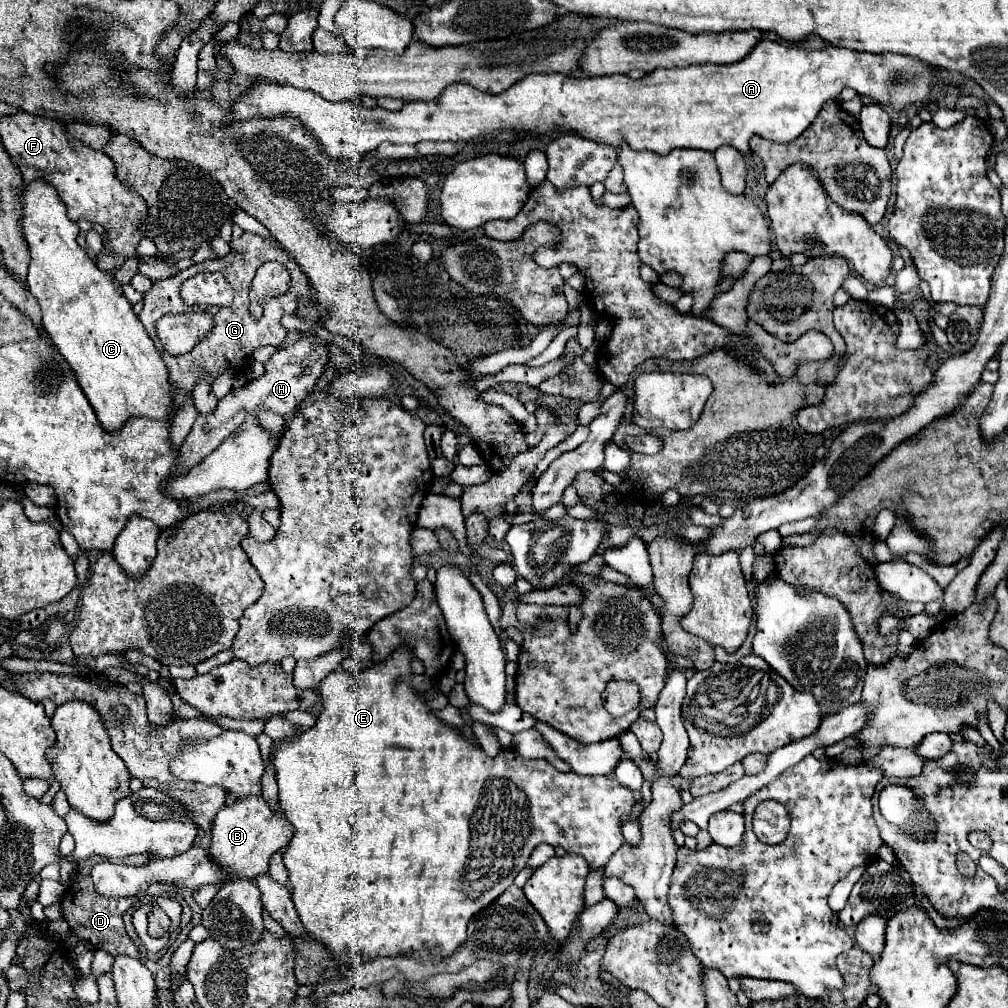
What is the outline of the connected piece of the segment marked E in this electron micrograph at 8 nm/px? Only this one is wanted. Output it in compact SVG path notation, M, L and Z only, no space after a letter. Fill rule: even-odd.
M404 641L400 649L394 649L388 659L372 664L364 671L350 673L348 671L334 671L330 673L318 687L322 699L322 713L316 719L316 725L298 733L292 739L284 739L274 747L272 763L276 769L276 781L280 787L280 807L284 809L286 817L294 825L296 833L290 843L282 851L284 865L290 875L292 883L292 901L296 911L306 927L306 931L316 937L316 941L324 943L330 953L340 963L348 963L350 967L358 967L376 957L396 957L396 955L414 955L414 957L448 957L456 951L458 945L466 941L466 925L474 913L488 907L500 893L504 893L512 883L514 877L526 867L526 859L534 851L536 845L562 845L568 853L582 855L592 871L602 869L608 859L624 845L624 837L620 831L622 821L630 813L634 805L632 791L622 787L612 777L582 777L572 771L558 771L546 759L526 759L514 749L500 749L496 757L488 757L478 743L468 741L456 727L446 725L438 719L428 703L418 697L412 689L410 681L414 677L410 663L412 663L412 645Z

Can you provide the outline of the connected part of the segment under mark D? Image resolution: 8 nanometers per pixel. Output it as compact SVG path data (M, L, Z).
M80 863L70 885L68 885L68 891L62 899L62 913L64 913L64 919L68 921L70 929L76 929L76 933L88 941L88 945L92 945L94 949L106 949L110 955L130 955L130 957L136 957L141 960L154 975L154 981L156 981L156 987L158 989L170 990L170 959L172 959L172 953L186 940L188 939L188 933L193 927L196 927L200 921L202 921L202 909L200 905L192 899L192 889L180 889L180 895L186 899L186 903L192 907L192 919L185 930L182 930L178 935L178 938L168 948L164 957L157 961L151 961L145 958L141 953L138 953L136 945L128 939L126 935L126 929L124 929L124 921L122 921L122 913L128 911L132 907L132 903L136 901L136 897L124 897L124 899L110 899L110 897L104 897L100 893L96 893L94 885L92 885L92 879L90 879L90 867L86 863Z

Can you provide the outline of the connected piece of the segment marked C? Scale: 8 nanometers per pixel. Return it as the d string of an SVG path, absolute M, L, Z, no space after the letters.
M34 179L20 185L18 201L22 205L20 229L22 237L30 249L28 265L28 291L36 297L42 309L42 323L46 333L52 339L52 345L72 367L76 381L86 393L90 405L94 407L100 423L106 431L116 431L130 417L152 417L168 419L168 409L172 409L168 369L162 363L154 341L148 337L138 315L132 311L132 305L122 295L122 289L114 285L114 277L96 267L88 253L76 243L80 233L78 225L68 219L66 205L60 201L56 189L44 179Z

